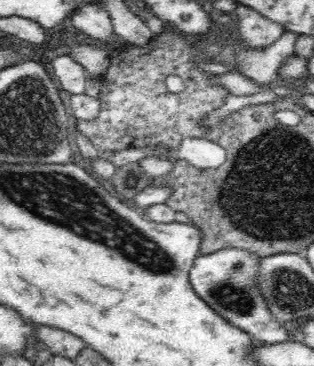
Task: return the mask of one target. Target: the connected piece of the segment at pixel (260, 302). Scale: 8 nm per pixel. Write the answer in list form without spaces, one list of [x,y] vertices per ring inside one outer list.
[[[223,249],[210,255],[195,258],[193,267],[189,269],[189,283],[197,296],[203,299],[209,307],[235,328],[247,332],[257,342],[281,343],[293,338],[287,332],[288,327],[273,320],[259,288],[253,282],[253,275],[257,273],[257,261],[261,257],[250,255],[241,249]]]

